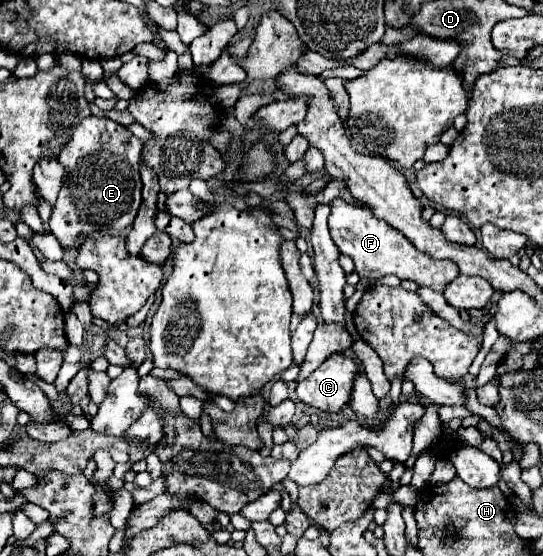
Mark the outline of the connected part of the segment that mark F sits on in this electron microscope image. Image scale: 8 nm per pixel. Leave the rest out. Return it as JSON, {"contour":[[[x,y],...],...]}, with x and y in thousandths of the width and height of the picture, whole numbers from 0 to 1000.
{"contour":[[[628,354],[610,362],[606,387],[606,415],[632,459],[643,459],[654,473],[654,487],[665,498],[709,498],[731,495],[735,502],[757,502],[775,516],[790,516],[797,523],[816,527],[820,516],[845,495],[842,477],[834,469],[801,469],[790,459],[764,448],[764,441],[738,419],[731,419],[720,405],[694,397],[687,383],[672,372],[632,362]]]}

